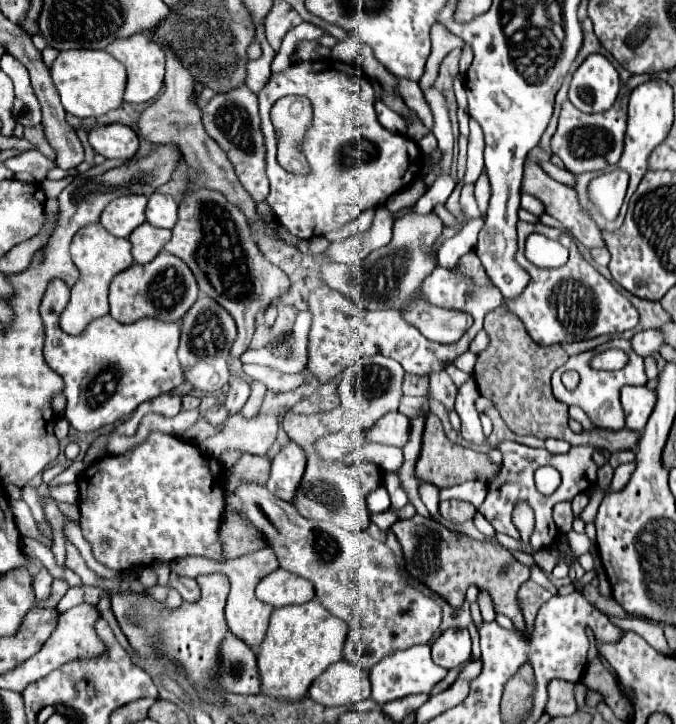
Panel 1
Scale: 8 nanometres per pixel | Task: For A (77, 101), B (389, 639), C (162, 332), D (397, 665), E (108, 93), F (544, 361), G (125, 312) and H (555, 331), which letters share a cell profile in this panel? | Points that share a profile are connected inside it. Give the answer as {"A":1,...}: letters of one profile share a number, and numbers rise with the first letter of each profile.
{"A":1,"B":2,"C":3,"D":4,"E":1,"F":5,"G":6,"H":7}

